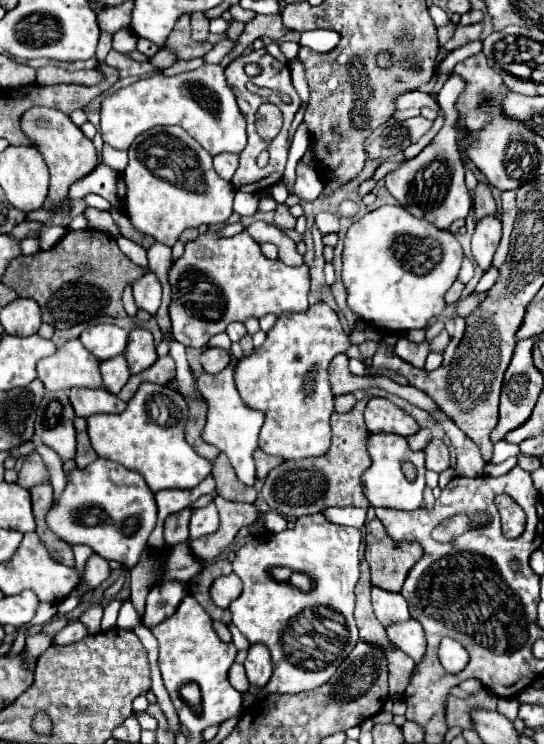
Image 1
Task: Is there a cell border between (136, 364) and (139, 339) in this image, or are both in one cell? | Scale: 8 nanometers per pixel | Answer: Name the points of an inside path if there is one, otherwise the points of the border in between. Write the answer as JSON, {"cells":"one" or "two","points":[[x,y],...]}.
{"cells":"one","points":[[137,353]]}

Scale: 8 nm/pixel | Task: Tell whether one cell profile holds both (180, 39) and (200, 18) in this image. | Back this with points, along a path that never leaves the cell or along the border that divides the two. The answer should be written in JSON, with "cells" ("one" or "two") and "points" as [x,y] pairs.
{"cells":"two","points":[[191,14],[191,38],[197,42],[207,41]]}

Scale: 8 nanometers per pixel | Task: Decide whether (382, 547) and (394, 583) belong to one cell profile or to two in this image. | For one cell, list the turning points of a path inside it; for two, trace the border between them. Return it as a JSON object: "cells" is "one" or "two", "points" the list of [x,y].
{"cells":"one","points":[[387,570]]}

